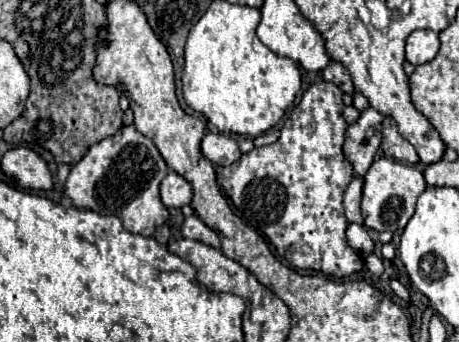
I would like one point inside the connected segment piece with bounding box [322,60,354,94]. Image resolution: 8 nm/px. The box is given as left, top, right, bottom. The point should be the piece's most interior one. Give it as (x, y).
(337, 73)

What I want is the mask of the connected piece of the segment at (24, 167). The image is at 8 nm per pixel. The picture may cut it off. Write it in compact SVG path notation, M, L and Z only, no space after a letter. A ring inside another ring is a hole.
M18 146L4 154L2 170L6 176L18 180L22 188L30 190L50 190L52 188L52 174L48 162L30 148Z

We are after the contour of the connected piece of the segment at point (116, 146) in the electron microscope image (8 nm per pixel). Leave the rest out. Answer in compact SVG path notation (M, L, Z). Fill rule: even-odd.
M124 126L114 136L90 146L86 156L72 168L64 184L64 194L76 208L118 216L128 232L152 236L156 226L164 224L168 218L158 194L160 182L166 174L168 166L154 142L142 136L134 126Z

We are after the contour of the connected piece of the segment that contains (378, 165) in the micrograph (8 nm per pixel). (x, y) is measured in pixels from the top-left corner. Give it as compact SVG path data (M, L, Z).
M390 158L374 160L370 170L364 174L364 192L362 192L364 224L376 232L404 230L404 226L414 214L416 198L424 188L426 188L424 174L416 166L402 164Z

